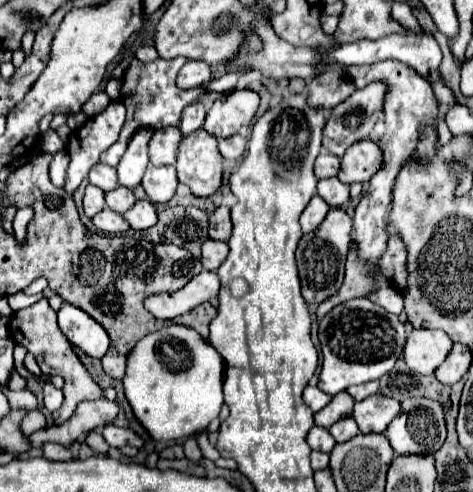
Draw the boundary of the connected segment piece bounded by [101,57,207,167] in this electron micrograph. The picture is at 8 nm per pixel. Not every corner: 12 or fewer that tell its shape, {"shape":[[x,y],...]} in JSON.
{"shape":[[183,57],[131,63],[119,81],[126,120],[101,153],[115,167],[134,131],[179,125],[205,87],[175,85]]}

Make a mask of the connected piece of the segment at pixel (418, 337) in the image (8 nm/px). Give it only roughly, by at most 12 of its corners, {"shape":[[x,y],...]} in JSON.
{"shape":[[411,331],[403,357],[413,373],[433,375],[453,341],[443,331]]}

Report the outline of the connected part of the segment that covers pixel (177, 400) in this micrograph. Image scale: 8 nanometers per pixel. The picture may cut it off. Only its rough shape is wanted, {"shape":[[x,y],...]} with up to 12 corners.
{"shape":[[171,323],[127,355],[125,397],[155,441],[217,419],[225,359]]}

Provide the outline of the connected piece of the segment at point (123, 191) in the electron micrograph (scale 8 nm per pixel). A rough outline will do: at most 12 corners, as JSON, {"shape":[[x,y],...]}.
{"shape":[[119,185],[105,193],[107,207],[125,213],[135,203],[131,189]]}

